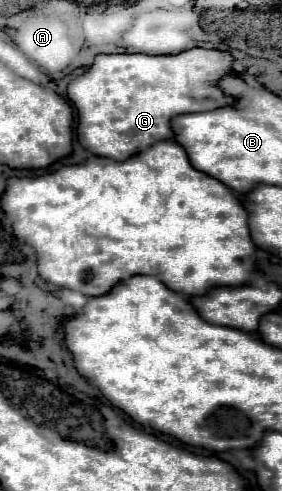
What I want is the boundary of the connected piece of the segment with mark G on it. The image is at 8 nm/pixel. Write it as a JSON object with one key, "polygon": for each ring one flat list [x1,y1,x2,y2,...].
{"polygon":[[192,48,174,56,98,54,92,66,68,84,68,98,78,110,78,142,96,156,124,160,124,156,132,156,132,152,140,152,140,148,148,148,148,144,154,144,156,140,172,138,172,128,168,128,172,116,212,110,228,100,228,96,216,88,216,80,220,80,224,72,234,72,232,64,234,58,228,52,204,48]]}

